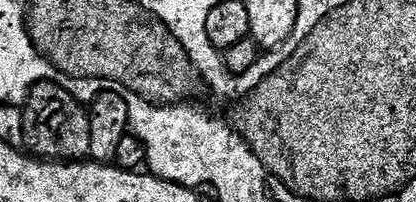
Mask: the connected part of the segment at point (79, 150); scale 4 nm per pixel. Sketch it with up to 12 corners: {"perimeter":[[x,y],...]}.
{"perimeter":[[39,84],[24,106],[24,146],[42,160],[89,155],[87,107]]}

